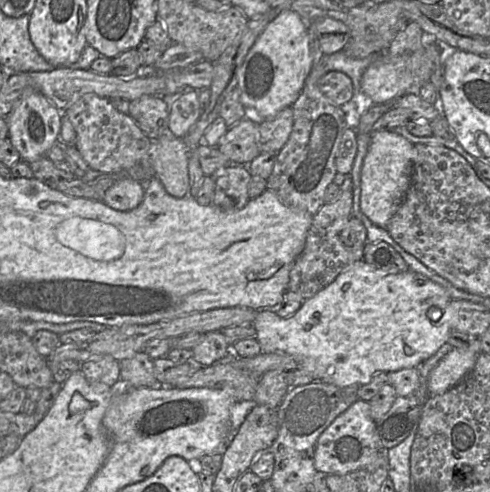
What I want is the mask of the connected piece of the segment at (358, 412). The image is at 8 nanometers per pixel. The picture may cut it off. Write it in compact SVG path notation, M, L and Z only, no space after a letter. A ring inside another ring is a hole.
M357 399L319 435L314 449L314 467L326 474L346 474L373 461L375 454L383 448L376 430L376 421L370 415L369 403Z

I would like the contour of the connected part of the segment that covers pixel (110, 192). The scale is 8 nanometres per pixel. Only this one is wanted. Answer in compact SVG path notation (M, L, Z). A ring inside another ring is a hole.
M120 176L105 191L102 201L118 211L130 211L140 205L144 198L144 184L128 177Z

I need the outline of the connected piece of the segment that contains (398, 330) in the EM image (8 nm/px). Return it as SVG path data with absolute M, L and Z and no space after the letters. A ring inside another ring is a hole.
M360 260L349 265L333 282L317 292L314 296L303 301L301 308L291 317L281 318L272 309L261 309L257 311L252 323L256 331L255 337L260 344L261 353L283 352L294 355L295 357L302 357L303 367L317 379L315 381L322 381L339 387L363 385L369 383L376 372L393 372L404 368L416 367L422 361L434 355L443 344L447 343L449 335L455 329L457 323L457 312L453 311L452 304L449 304L451 299L445 288L420 273L409 269L406 272L388 274ZM432 307L442 311L442 316L438 321L433 321L428 317L428 311Z

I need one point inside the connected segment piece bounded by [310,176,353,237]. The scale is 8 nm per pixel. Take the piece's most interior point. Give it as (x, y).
(331, 218)

